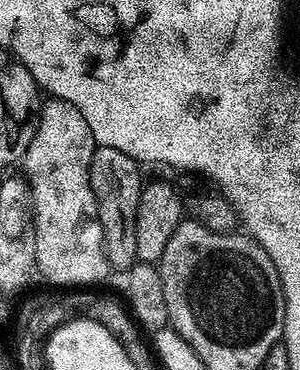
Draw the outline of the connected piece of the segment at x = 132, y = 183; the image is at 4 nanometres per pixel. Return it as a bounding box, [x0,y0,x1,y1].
[89,146,145,273]

